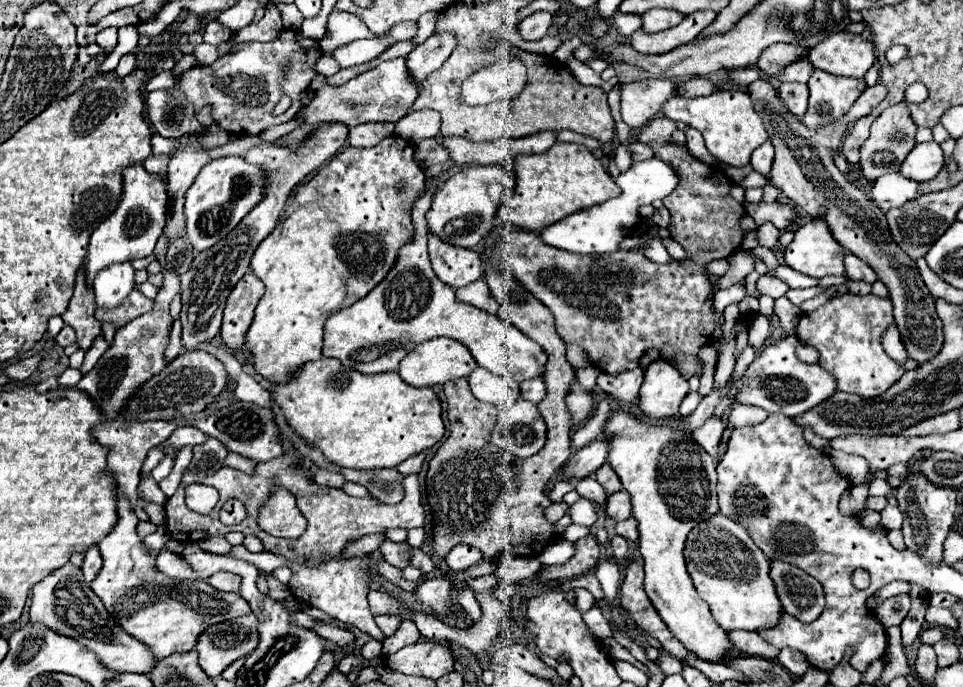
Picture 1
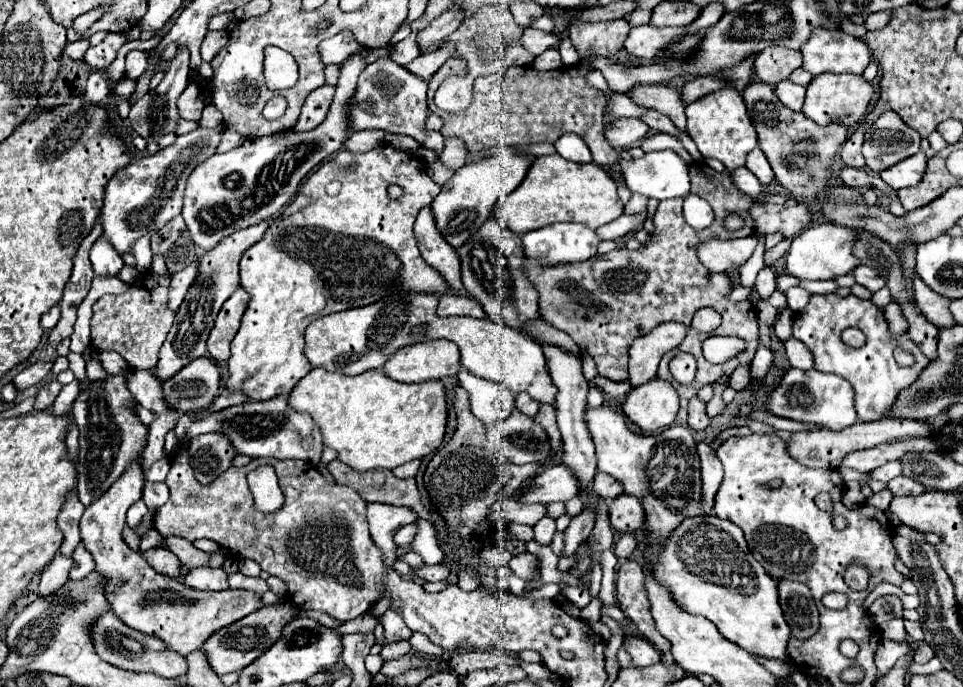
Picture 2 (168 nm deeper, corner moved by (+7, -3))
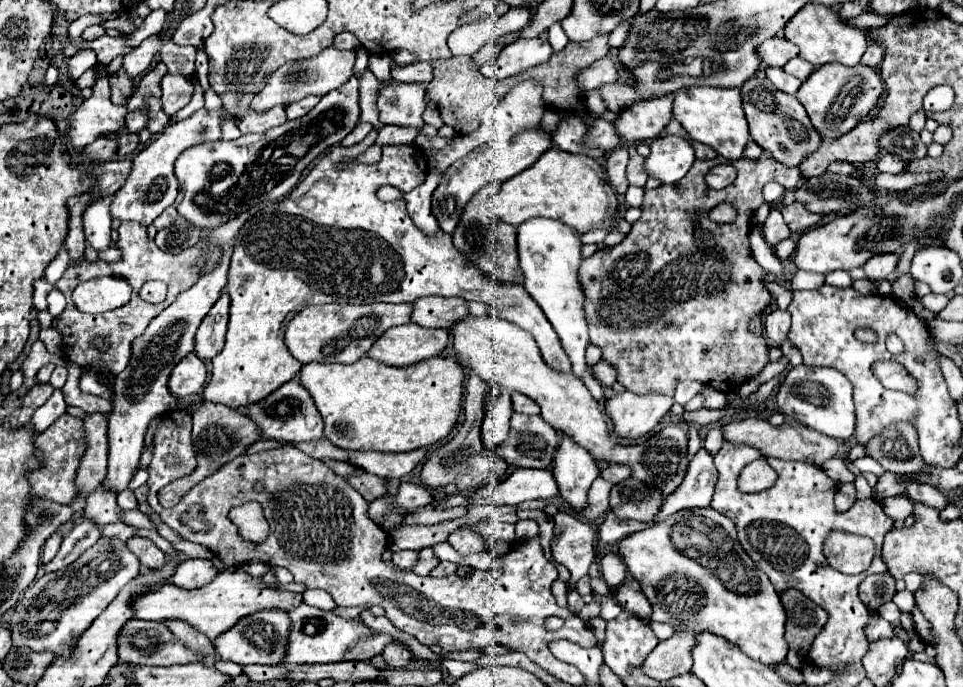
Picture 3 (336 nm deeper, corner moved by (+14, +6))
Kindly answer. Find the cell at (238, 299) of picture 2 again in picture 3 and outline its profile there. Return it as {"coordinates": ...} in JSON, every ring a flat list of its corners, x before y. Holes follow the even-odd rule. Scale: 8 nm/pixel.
{"coordinates":[[224,289,218,303,214,303,210,313,198,327,196,355,200,359,212,359,214,355,218,355,222,351,224,335,226,335,226,327,228,327,228,309,230,309,230,297,226,295,226,289]]}

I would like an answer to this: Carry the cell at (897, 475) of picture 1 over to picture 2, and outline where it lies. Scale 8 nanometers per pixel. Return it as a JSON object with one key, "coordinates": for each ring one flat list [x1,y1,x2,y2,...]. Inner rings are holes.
{"coordinates":[[897,476,893,478,887,488,895,494,895,496,919,496,925,492,925,488,921,484,917,484,915,480,909,480,907,476]]}

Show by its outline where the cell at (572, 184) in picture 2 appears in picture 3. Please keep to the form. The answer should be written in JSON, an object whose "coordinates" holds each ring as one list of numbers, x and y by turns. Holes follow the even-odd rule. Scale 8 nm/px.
{"coordinates":[[550,147,532,167,502,183,500,191,486,201,486,211,490,217,502,219,514,227,532,217,550,217,564,221,578,233,586,233,590,229,606,229,611,232,616,227,620,233,627,235,632,224,624,218,612,218,616,207,616,191,608,185,602,165,592,157,566,153,556,147]]}

